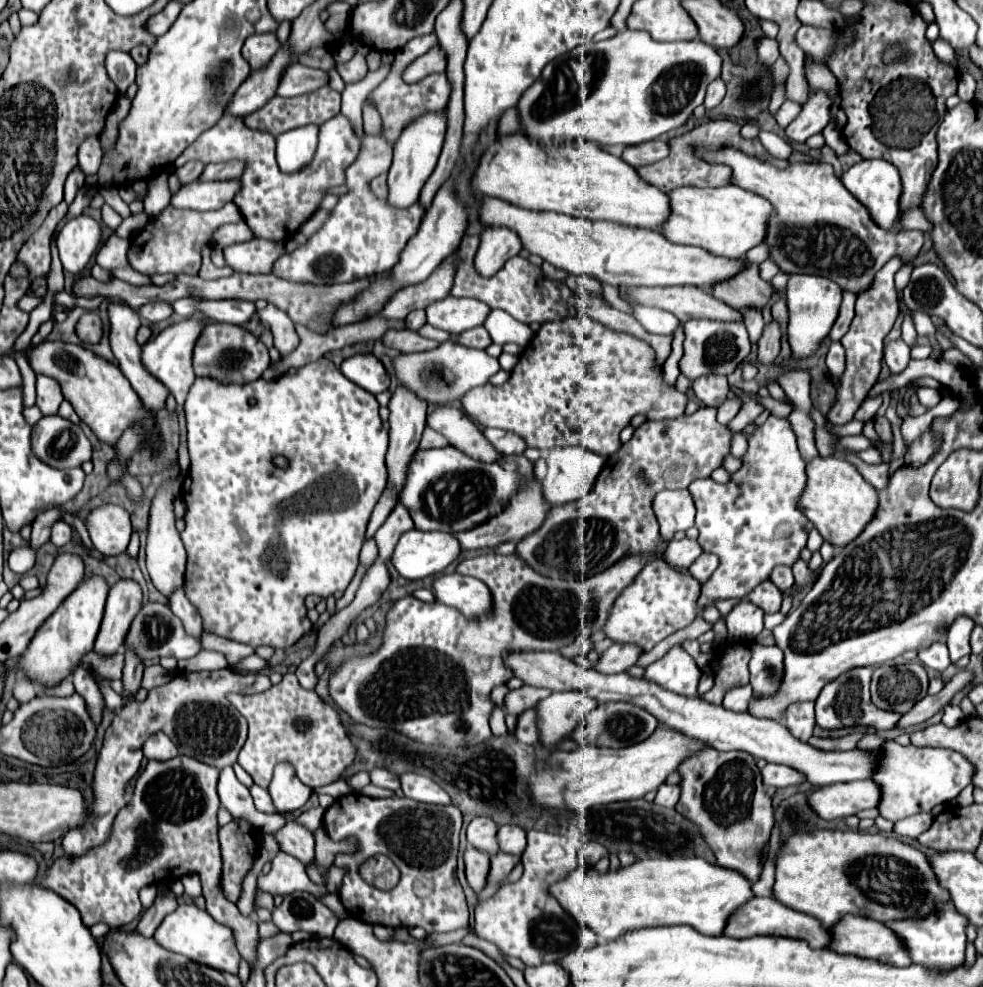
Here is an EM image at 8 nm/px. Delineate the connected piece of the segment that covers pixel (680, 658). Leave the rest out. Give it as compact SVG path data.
M673 645L665 657L645 669L645 679L661 683L661 687L681 695L697 695L701 669L681 645Z

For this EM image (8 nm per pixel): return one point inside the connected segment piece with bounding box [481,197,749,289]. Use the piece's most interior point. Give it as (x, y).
(609, 252)

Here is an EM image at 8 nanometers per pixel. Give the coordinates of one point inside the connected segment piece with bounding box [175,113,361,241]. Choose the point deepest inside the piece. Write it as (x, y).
(273, 204)

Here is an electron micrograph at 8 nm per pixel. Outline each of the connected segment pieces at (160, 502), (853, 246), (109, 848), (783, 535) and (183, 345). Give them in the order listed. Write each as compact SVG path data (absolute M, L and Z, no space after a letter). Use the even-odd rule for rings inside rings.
M175 479L171 483L165 483L159 493L155 495L149 511L149 537L147 537L147 571L151 575L153 585L169 597L175 587L183 585L185 575L185 547L179 539L179 533L175 529L175 515L173 515L173 495L181 489L181 479Z
M725 149L717 153L703 153L703 159L707 161L723 161L733 169L735 185L749 189L761 197L765 197L773 205L771 215L771 227L767 233L767 245L771 247L771 259L779 263L781 271L791 273L815 273L821 277L827 277L835 281L843 291L849 293L863 293L873 285L875 273L891 259L901 257L903 265L913 265L921 247L923 247L923 233L921 231L891 231L879 227L873 219L869 209L851 195L843 183L835 177L833 167L827 163L795 163L787 171L779 171L777 167L771 167L755 157L741 155L735 149Z
M177 755L167 761L149 761L139 775L133 799L125 805L115 823L111 839L79 859L61 857L47 871L43 885L73 903L87 927L105 921L111 929L131 923L143 911L139 891L155 883L173 883L177 877L197 873L207 899L207 913L233 929L241 957L253 965L255 943L259 943L257 927L251 917L241 915L235 903L227 901L219 891L221 855L217 841L217 813L221 801L217 795L219 769L199 763L193 757Z
M769 415L751 435L743 467L731 475L729 483L715 483L709 477L689 485L697 507L695 527L699 529L699 545L703 551L719 557L717 571L701 585L697 615L719 599L747 597L755 585L769 579L775 565L793 565L813 529L813 523L799 507L805 485L807 473L805 461L797 451L797 435L789 419L777 415Z
M193 315L193 317L189 317L181 323L175 323L167 329L163 329L155 339L147 341L141 347L141 363L143 363L145 371L149 371L155 379L159 379L165 387L169 387L179 405L183 405L189 387L195 381L195 373L193 373L193 367L191 367L191 351L193 351L195 339L199 337L199 333L203 329L201 321L205 321L203 315Z

